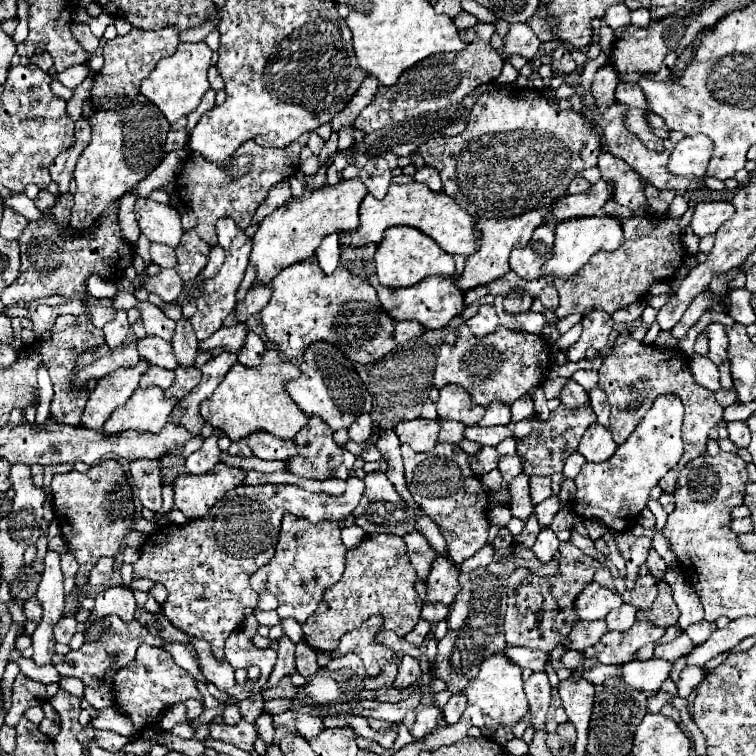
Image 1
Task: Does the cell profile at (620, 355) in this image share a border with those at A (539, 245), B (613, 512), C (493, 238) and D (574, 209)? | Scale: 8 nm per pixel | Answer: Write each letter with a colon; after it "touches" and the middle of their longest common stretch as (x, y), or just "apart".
A: apart
B: touches (680, 429)
C: apart
D: apart

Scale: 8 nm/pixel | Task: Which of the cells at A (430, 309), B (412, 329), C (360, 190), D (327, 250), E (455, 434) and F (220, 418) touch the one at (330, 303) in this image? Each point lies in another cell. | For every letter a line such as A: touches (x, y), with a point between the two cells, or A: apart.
A: touches (384, 309)
B: touches (393, 334)
C: touches (291, 266)
D: touches (321, 267)
E: apart
F: touches (282, 355)

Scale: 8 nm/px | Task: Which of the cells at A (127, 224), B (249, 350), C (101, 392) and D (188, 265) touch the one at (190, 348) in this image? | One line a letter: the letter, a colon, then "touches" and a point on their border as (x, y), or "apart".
A: apart
B: apart
C: apart
D: apart

